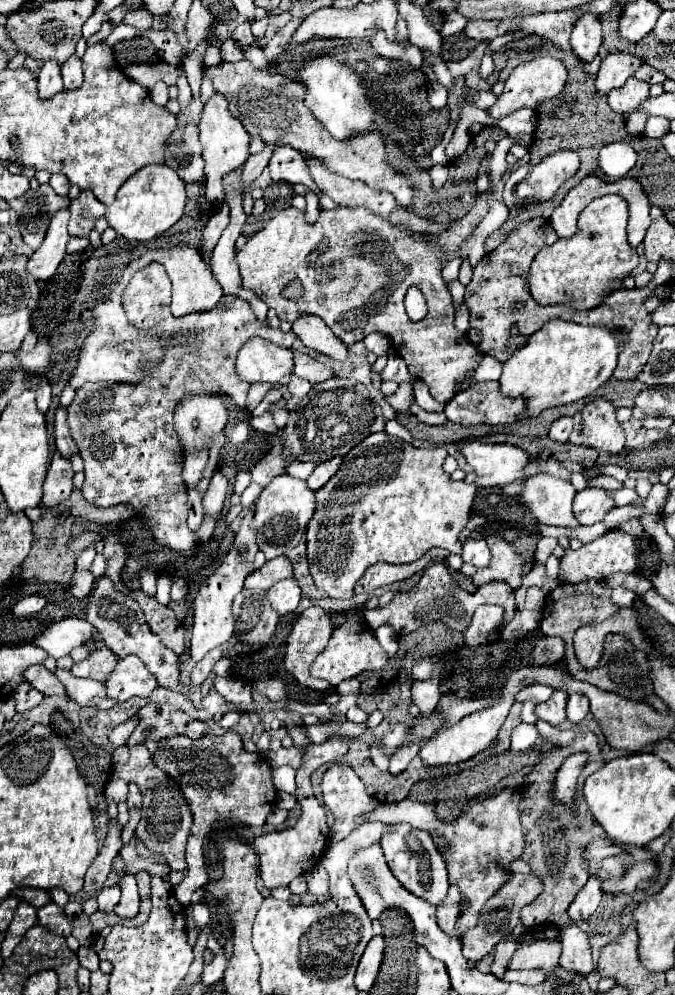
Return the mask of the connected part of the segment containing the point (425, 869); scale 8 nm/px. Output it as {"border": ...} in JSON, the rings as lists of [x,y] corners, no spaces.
{"border":[[[406,823],[392,825],[392,831],[384,833],[380,847],[384,851],[390,871],[410,893],[414,893],[416,897],[420,897],[432,905],[440,905],[444,901],[444,897],[448,893],[448,869],[446,869],[442,855],[436,849],[436,845],[432,843],[432,837],[426,831],[414,829]]]}

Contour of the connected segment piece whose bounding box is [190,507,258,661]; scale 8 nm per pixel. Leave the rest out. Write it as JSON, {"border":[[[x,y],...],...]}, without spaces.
{"border":[[[250,507],[246,517],[242,519],[240,531],[236,533],[236,539],[234,539],[230,553],[226,555],[222,565],[204,581],[204,585],[200,587],[200,591],[194,597],[194,629],[192,629],[192,641],[190,641],[190,657],[194,661],[200,661],[208,651],[226,643],[234,633],[234,619],[232,619],[232,613],[230,613],[232,611],[232,599],[234,599],[234,595],[238,595],[242,591],[244,579],[252,573],[254,555],[258,551],[254,531],[250,529],[252,509],[254,507]]]}

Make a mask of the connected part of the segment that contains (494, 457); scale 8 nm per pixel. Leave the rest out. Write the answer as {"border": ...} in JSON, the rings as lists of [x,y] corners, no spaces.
{"border":[[[464,439],[460,451],[466,463],[476,471],[476,487],[500,487],[526,479],[530,455],[514,445],[486,445],[474,439]]]}

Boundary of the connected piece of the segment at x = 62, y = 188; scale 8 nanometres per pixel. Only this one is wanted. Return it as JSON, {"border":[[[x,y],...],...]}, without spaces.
{"border":[[[56,173],[56,175],[50,177],[50,185],[52,185],[52,189],[54,189],[58,195],[64,195],[64,197],[66,197],[68,187],[70,187],[70,183],[66,181],[66,177],[62,177],[60,173]]]}

